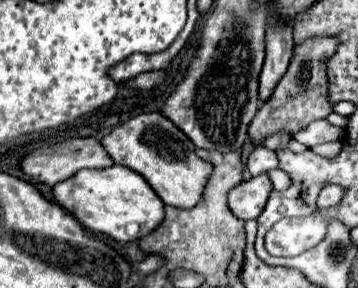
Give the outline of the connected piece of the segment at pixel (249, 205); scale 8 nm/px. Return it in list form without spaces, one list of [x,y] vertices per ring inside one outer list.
[[[267,175],[251,177],[249,181],[241,183],[239,187],[231,189],[229,207],[239,219],[257,219],[267,205],[267,199],[273,191],[273,183]]]

